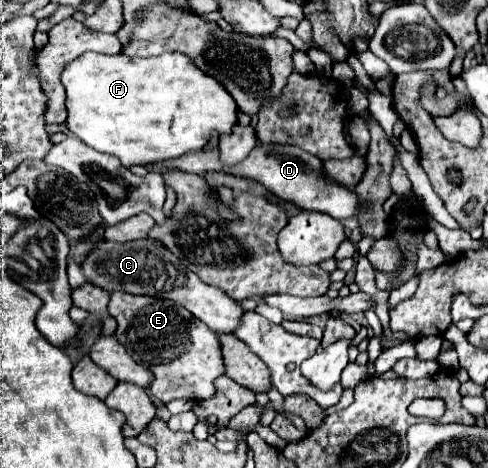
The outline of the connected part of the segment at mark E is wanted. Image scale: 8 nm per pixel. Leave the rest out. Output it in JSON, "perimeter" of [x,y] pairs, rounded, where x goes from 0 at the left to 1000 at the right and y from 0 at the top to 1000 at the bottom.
{"perimeter":[[[232,624],[223,641],[223,675],[240,684],[236,722],[244,735],[256,739],[281,778],[318,799],[305,829],[318,850],[342,863],[359,850],[408,859],[441,846],[441,812],[461,799],[449,718],[391,667],[371,658],[371,650],[322,632]]]}

